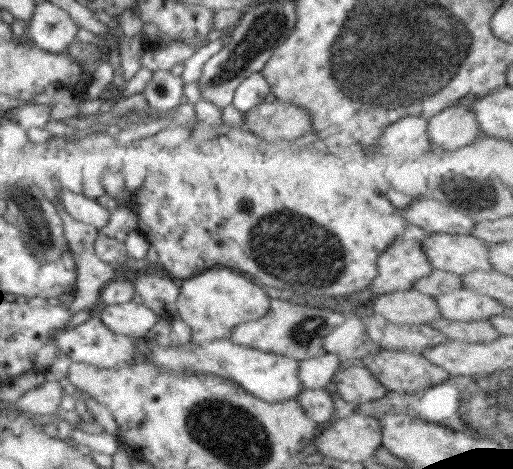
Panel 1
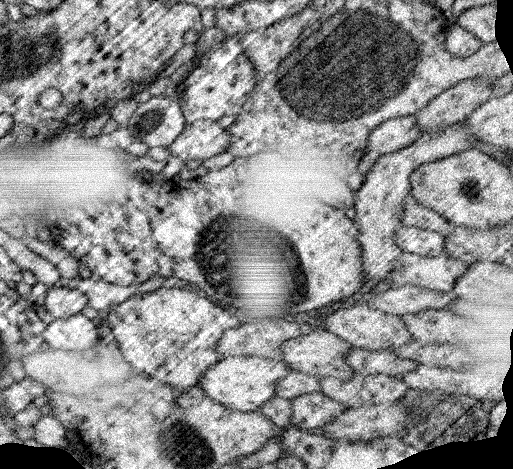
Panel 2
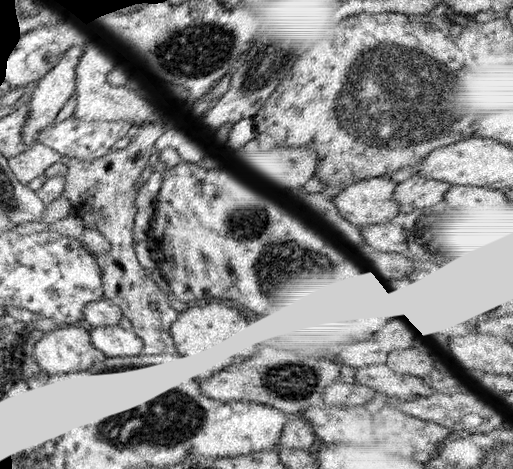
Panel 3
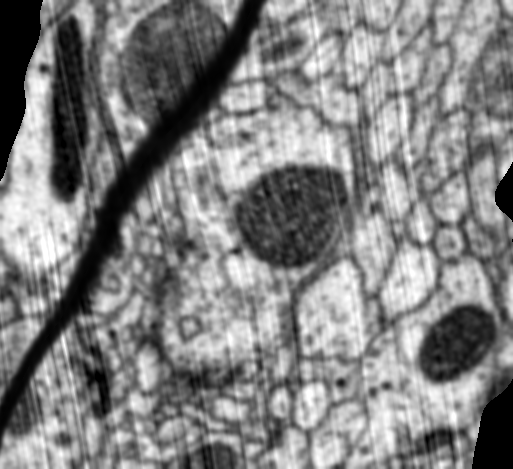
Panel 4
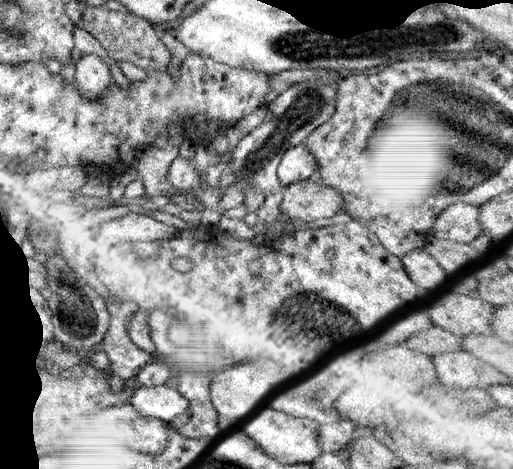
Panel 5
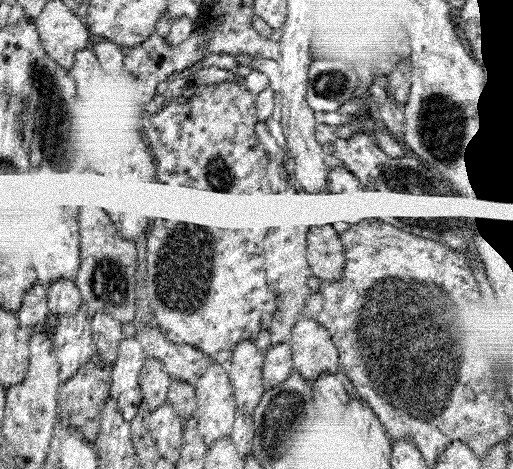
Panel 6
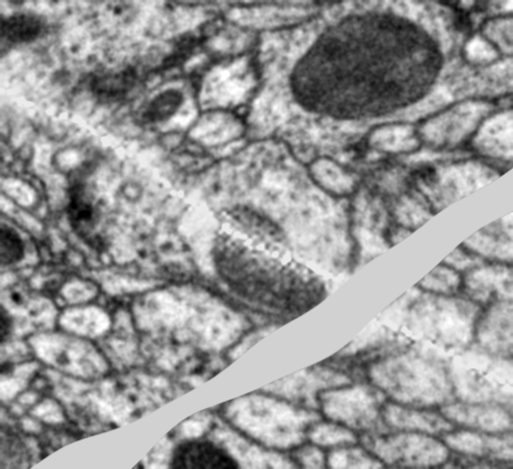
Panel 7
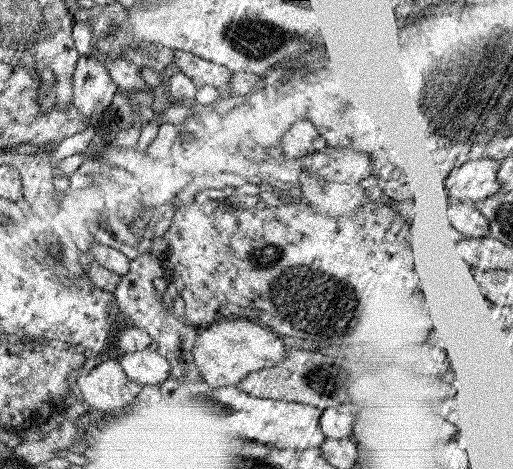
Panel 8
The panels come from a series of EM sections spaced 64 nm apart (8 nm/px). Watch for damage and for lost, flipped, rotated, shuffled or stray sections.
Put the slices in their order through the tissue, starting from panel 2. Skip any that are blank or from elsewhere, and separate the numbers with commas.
2, 7, 4, 5, 1, 8, 6, 3

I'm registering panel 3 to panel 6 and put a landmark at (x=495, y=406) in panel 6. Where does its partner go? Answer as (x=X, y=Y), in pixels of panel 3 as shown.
(x=476, y=31)

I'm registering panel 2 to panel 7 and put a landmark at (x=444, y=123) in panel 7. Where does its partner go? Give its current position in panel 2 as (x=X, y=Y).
(x=433, y=115)

